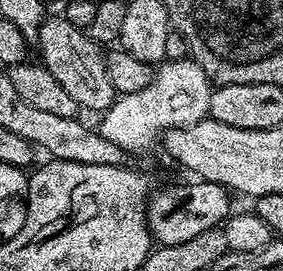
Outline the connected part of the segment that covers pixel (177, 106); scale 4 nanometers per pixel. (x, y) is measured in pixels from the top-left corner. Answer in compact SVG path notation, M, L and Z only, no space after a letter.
M167 59L157 65L152 82L144 86L144 90L136 90L136 94L121 94L114 105L101 113L97 121L98 133L108 142L116 142L127 154L146 152L170 128L192 126L196 122L207 119L210 115L210 94L212 81L206 77L202 67L194 60Z

